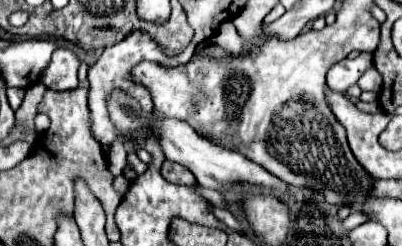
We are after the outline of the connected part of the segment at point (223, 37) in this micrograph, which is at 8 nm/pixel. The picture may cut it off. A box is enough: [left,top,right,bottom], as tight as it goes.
[210,21,246,53]

